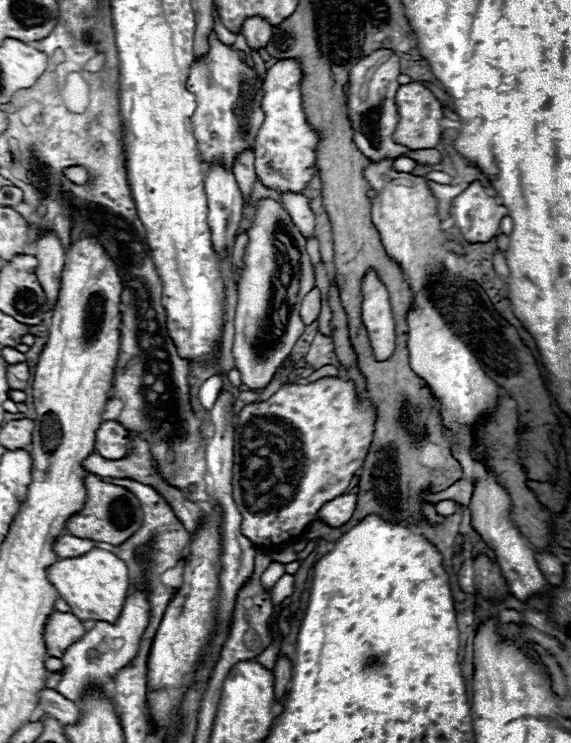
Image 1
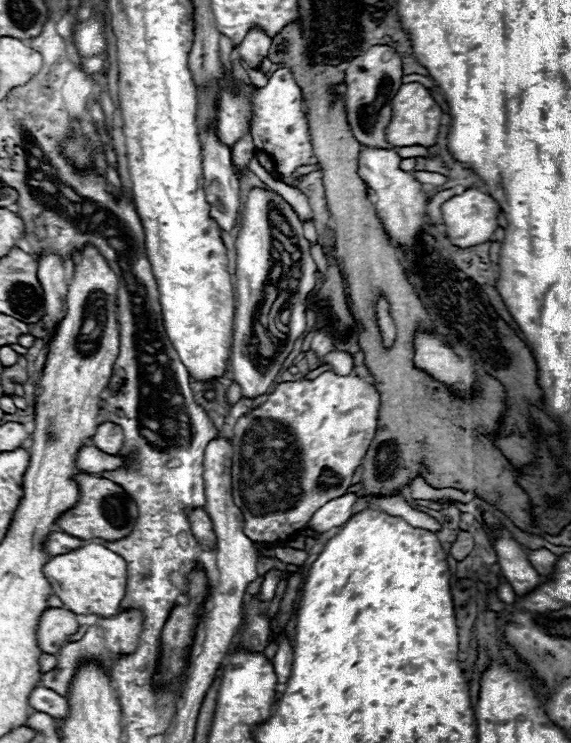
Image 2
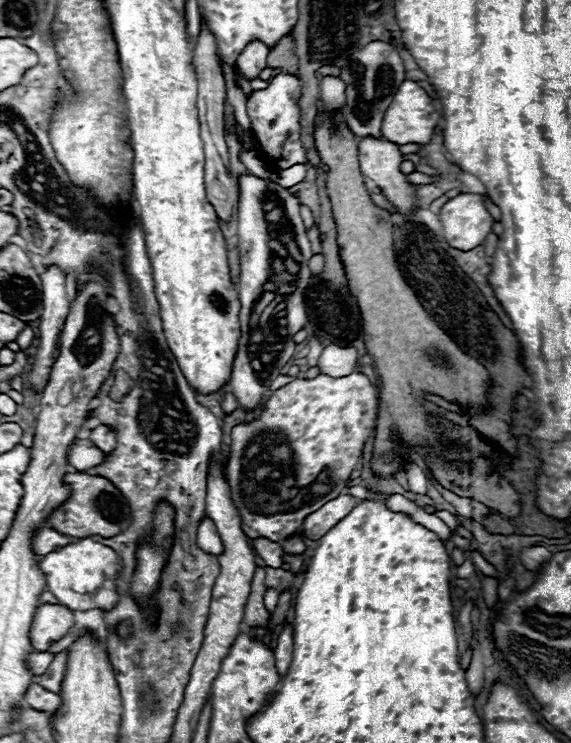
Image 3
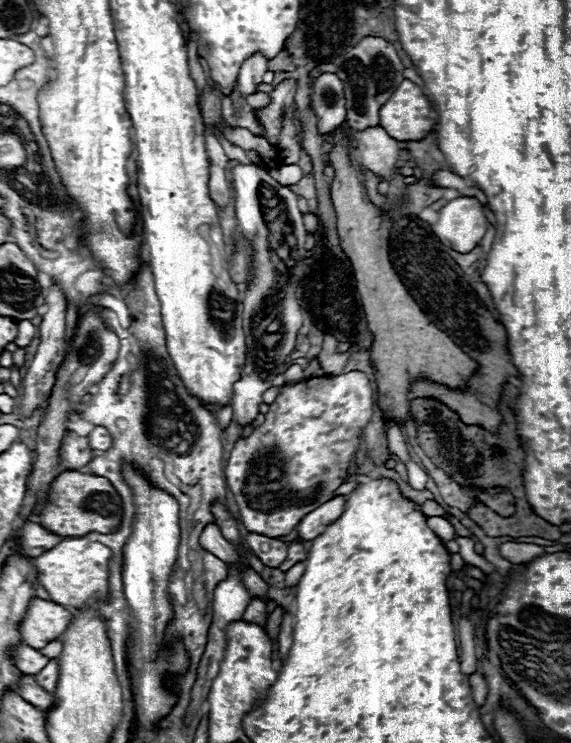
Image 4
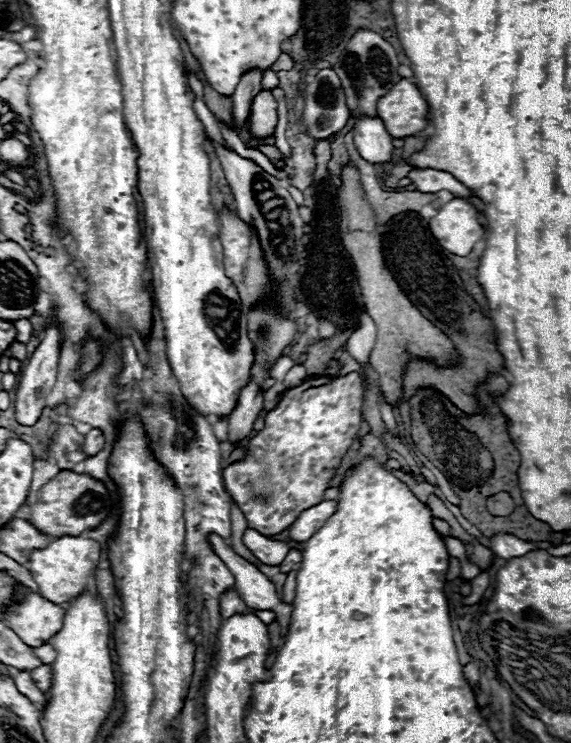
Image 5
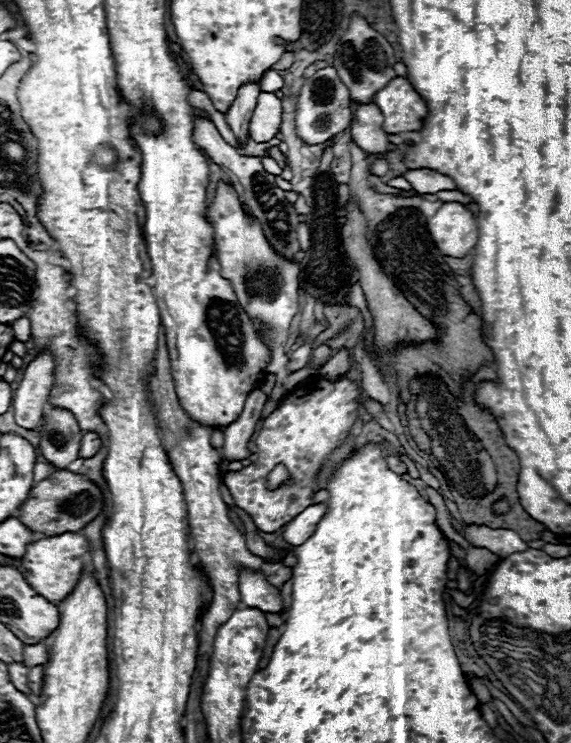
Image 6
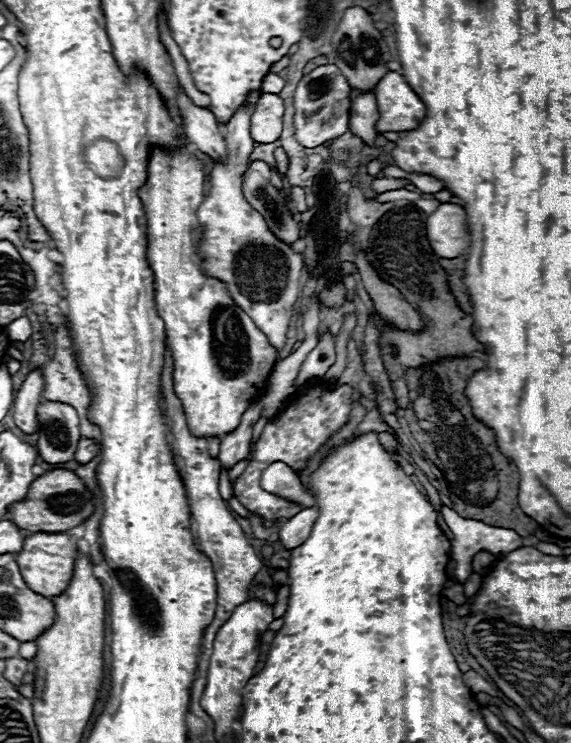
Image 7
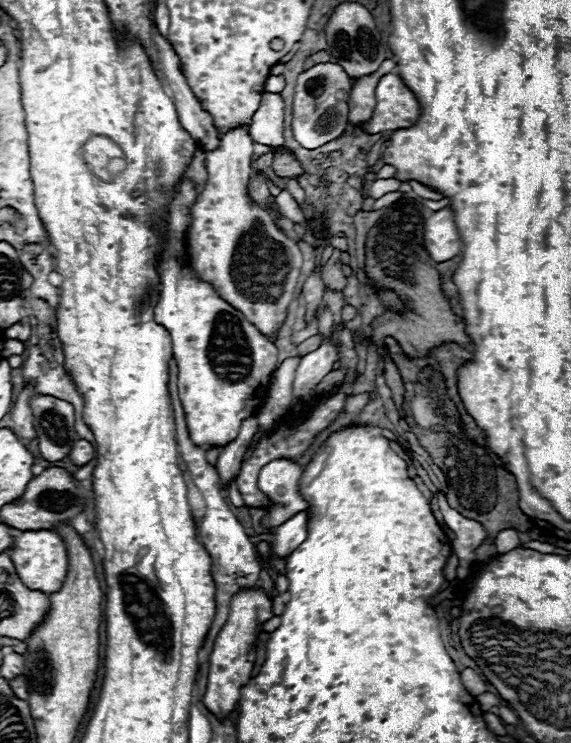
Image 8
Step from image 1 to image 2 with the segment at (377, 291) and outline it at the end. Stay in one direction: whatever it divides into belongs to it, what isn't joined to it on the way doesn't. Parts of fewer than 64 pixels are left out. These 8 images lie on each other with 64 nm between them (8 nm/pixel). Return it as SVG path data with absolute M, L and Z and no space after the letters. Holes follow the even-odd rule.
M386 300L378 302L378 326L382 328L382 338L386 340L386 346L390 346L394 342L392 338L396 336L396 332L394 332L394 322L388 316L388 304L386 304Z

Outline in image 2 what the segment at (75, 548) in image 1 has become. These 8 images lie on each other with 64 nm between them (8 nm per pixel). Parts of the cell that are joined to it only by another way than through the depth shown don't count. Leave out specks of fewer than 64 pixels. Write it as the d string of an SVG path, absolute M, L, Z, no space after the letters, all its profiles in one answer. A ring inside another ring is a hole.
M50 532L48 538L44 540L44 552L56 556L58 552L68 552L70 548L80 548L82 544L86 544L86 540L74 538L64 532Z

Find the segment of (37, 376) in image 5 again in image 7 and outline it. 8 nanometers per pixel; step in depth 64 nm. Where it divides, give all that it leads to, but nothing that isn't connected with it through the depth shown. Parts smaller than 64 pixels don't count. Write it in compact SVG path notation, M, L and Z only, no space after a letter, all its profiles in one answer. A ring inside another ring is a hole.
M34 370L26 376L26 380L20 386L20 390L16 392L16 398L12 404L14 424L26 434L36 432L36 406L38 406L40 398L42 398L42 374L38 370Z

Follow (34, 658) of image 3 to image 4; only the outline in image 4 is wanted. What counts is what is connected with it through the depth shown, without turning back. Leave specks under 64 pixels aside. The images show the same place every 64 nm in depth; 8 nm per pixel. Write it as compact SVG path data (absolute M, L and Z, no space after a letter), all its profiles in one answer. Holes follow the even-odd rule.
M18 644L12 650L12 660L14 660L14 664L18 666L20 672L30 672L30 674L40 672L48 664L46 656L42 656L38 650L34 650L26 644Z

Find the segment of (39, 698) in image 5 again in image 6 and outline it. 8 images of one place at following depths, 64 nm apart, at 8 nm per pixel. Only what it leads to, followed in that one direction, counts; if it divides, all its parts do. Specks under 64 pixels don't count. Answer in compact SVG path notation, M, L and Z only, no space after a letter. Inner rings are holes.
M12 662L12 664L8 664L8 674L10 674L12 684L14 684L20 692L30 694L30 690L28 690L28 678L26 678L28 666L24 666L22 662Z

